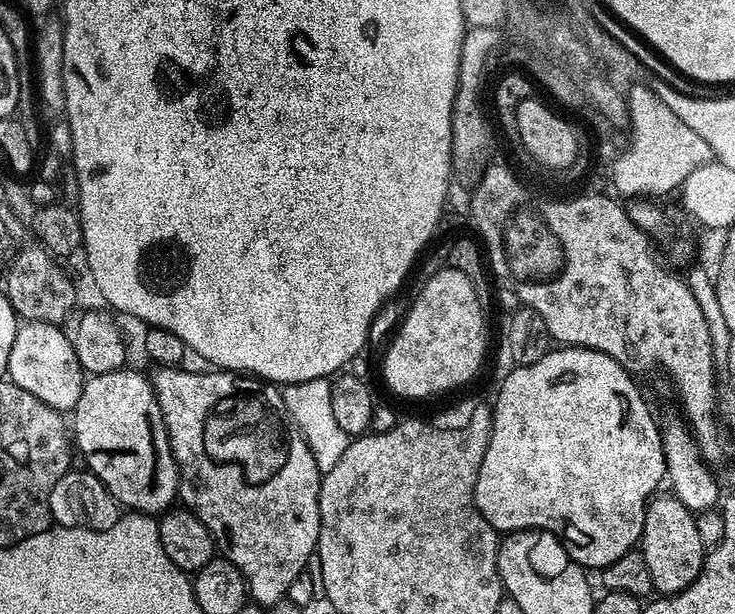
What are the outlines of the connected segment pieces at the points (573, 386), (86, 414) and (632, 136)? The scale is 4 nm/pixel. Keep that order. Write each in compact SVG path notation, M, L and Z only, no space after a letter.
M556 346L545 352L544 356L524 363L498 384L500 393L496 396L496 404L492 409L492 433L486 450L486 458L482 458L482 466L476 475L476 509L490 522L497 533L507 534L521 532L524 528L541 528L544 532L553 532L564 542L564 548L570 559L581 564L586 570L603 570L610 562L618 562L622 554L633 551L640 543L640 535L646 522L648 501L652 499L656 488L665 479L664 451L662 450L662 428L652 417L640 388L635 384L633 373L627 372L614 358L589 348L573 348L571 346Z
M125 366L110 374L88 376L71 416L70 432L78 452L80 447L84 455L83 463L89 472L105 484L106 490L119 505L133 512L163 514L175 505L172 503L177 503L181 485L180 471L170 446L166 422L162 418L162 406L158 406L156 390L147 375L135 372L132 366Z
M631 86L627 95L628 107L628 141L625 148L613 159L610 167L610 180L612 186L626 198L661 198L660 196L677 191L688 174L696 167L713 159L713 152L694 130L676 117L664 102L650 90Z

